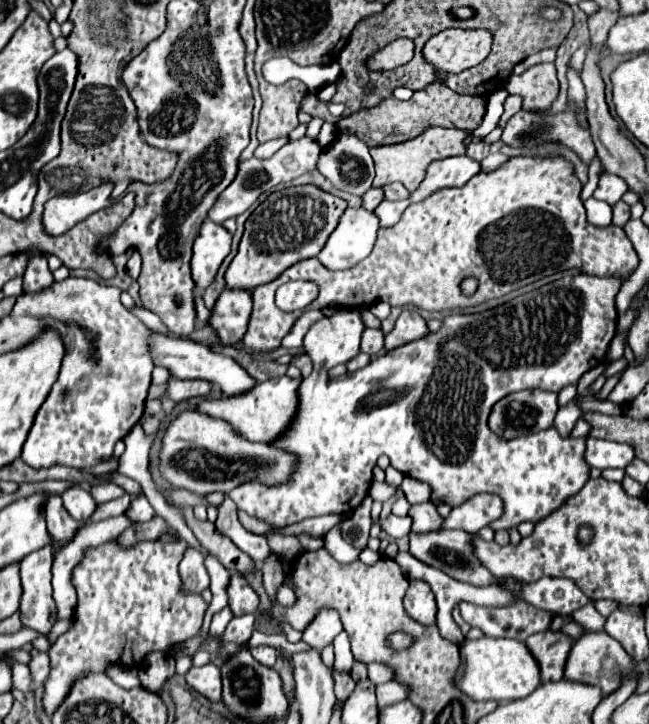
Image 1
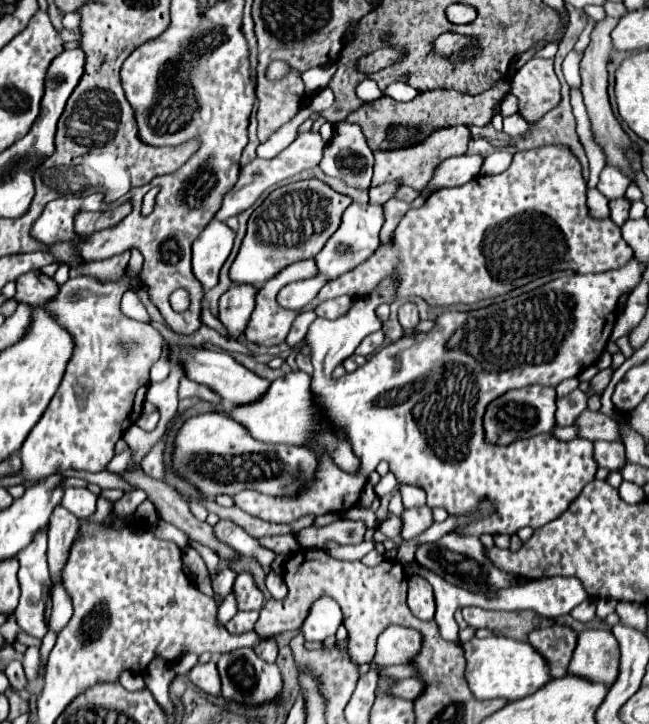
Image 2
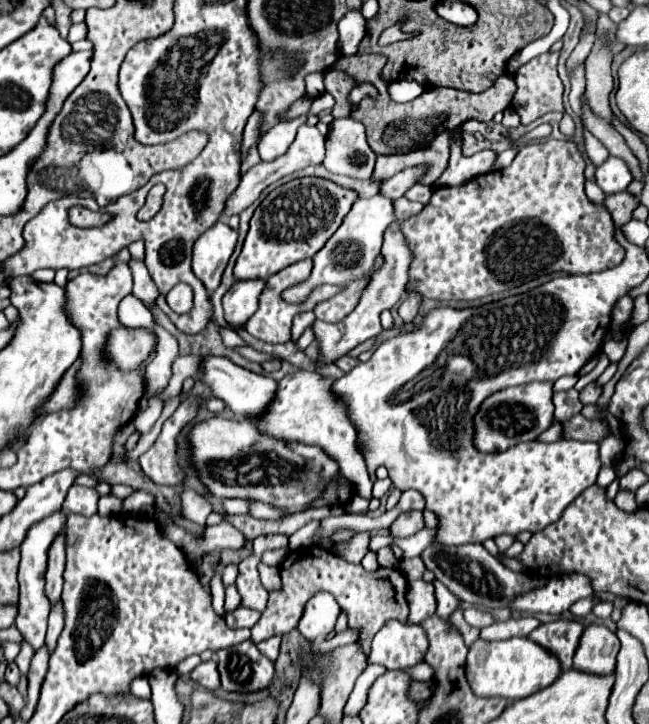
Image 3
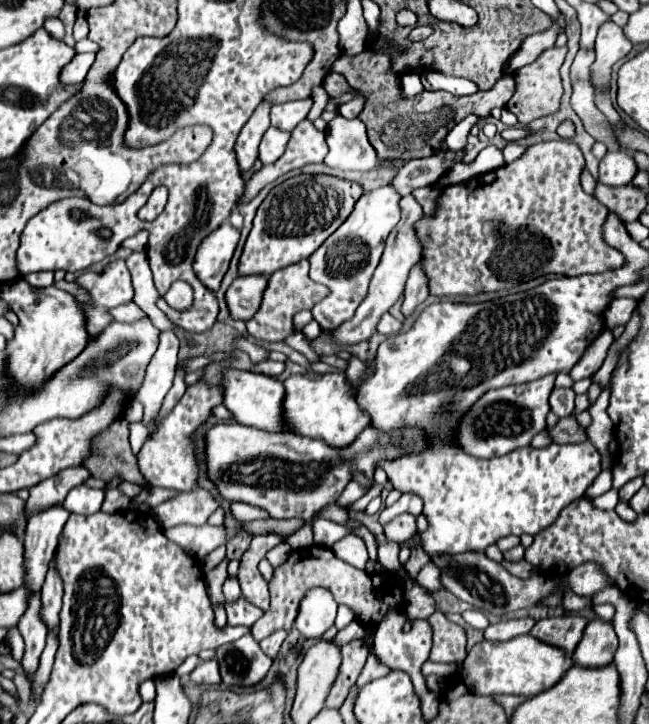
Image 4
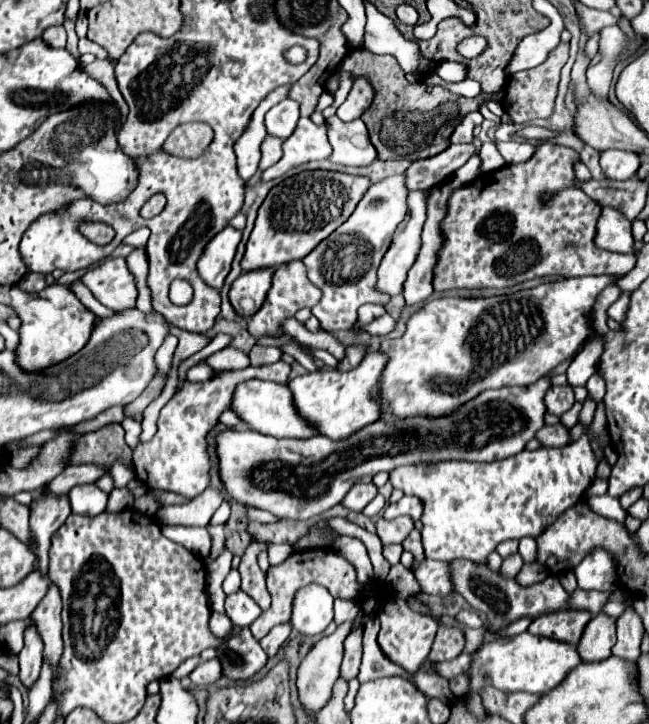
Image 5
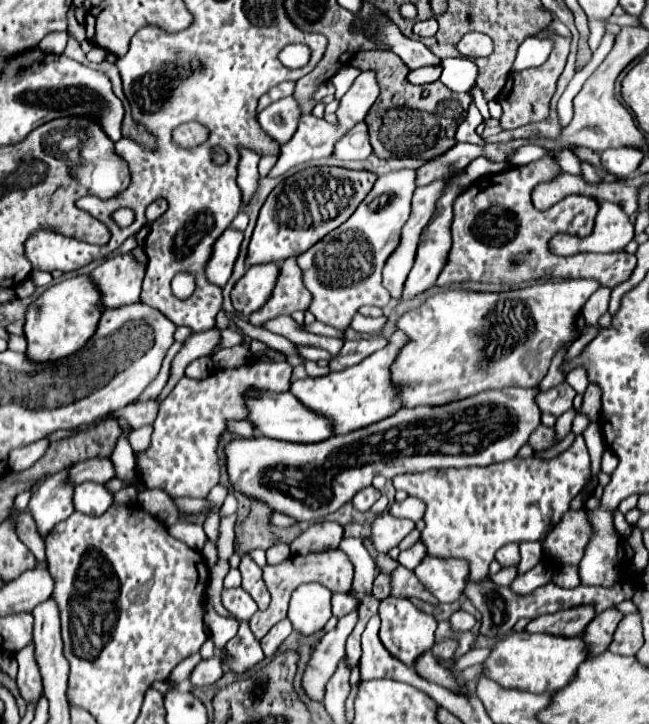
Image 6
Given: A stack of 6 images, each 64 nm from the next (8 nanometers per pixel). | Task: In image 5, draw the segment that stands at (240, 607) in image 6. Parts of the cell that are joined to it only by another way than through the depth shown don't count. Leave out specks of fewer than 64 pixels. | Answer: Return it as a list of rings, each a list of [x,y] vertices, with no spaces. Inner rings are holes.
[[[240,590],[226,598],[226,614],[234,626],[250,626],[262,614],[262,610],[248,594]]]

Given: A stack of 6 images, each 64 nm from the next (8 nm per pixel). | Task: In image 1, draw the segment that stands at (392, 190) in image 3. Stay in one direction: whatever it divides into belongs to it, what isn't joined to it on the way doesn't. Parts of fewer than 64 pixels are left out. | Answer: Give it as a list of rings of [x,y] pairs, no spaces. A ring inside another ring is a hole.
[[[370,188],[370,190],[362,196],[362,208],[370,210],[370,212],[372,212],[380,202],[382,202],[382,192],[380,192],[380,188]]]

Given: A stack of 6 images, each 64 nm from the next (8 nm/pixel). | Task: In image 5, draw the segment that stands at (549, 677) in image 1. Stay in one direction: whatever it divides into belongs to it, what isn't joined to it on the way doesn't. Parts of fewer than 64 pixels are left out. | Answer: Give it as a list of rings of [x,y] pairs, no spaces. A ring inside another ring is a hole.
[[[564,610],[564,612],[544,614],[530,624],[528,632],[536,636],[560,640],[566,644],[578,644],[590,618],[592,618],[590,612],[584,610]]]

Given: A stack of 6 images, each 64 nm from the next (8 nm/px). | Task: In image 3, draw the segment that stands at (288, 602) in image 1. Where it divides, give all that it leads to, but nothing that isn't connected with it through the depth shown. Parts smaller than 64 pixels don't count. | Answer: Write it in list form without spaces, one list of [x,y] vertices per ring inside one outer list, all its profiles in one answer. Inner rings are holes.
[[[260,562],[258,571],[261,582],[268,592],[279,590],[281,588],[280,571],[276,567],[267,566]],[[278,576],[278,577],[277,577]]]

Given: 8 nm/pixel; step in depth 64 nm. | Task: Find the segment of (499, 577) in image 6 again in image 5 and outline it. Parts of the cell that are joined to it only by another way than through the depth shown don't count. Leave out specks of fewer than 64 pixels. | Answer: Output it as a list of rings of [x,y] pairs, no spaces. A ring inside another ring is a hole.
[[[520,552],[510,554],[510,556],[506,556],[506,558],[504,558],[500,572],[502,572],[504,576],[508,576],[508,578],[514,578],[514,576],[516,576],[516,572],[522,568],[522,564],[524,564],[524,560],[522,560]]]

